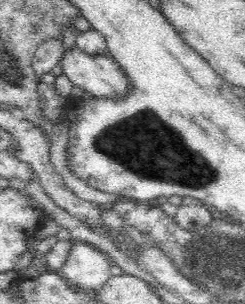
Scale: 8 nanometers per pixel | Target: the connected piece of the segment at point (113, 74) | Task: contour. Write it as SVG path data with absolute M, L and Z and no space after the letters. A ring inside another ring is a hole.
M74 47L62 54L59 65L72 86L96 99L124 99L130 91L130 80L120 66L103 54L87 54Z

